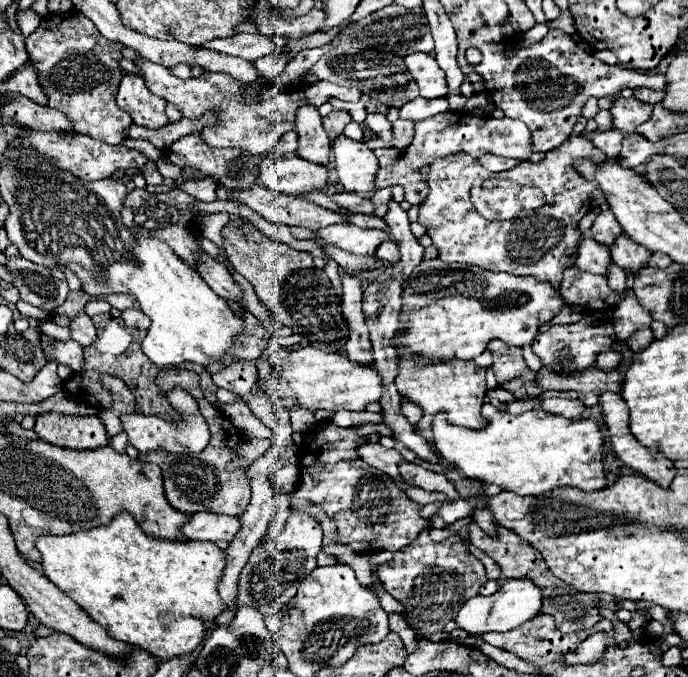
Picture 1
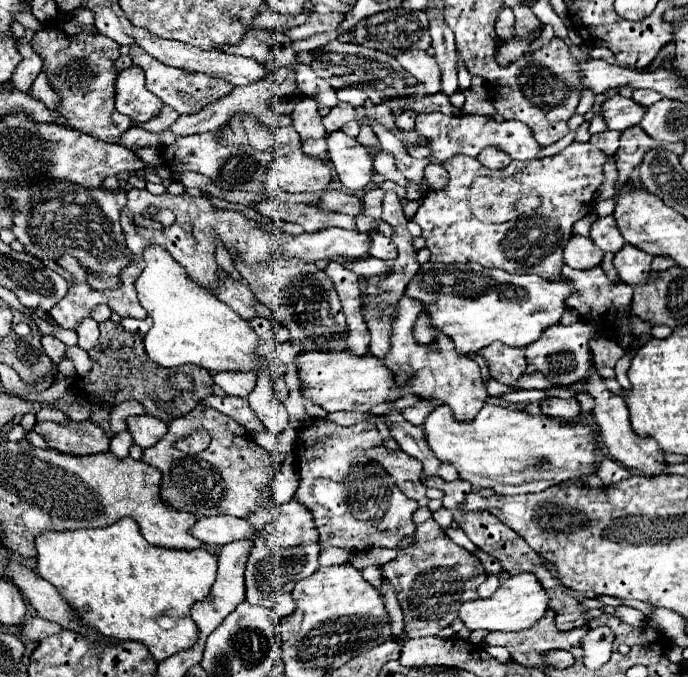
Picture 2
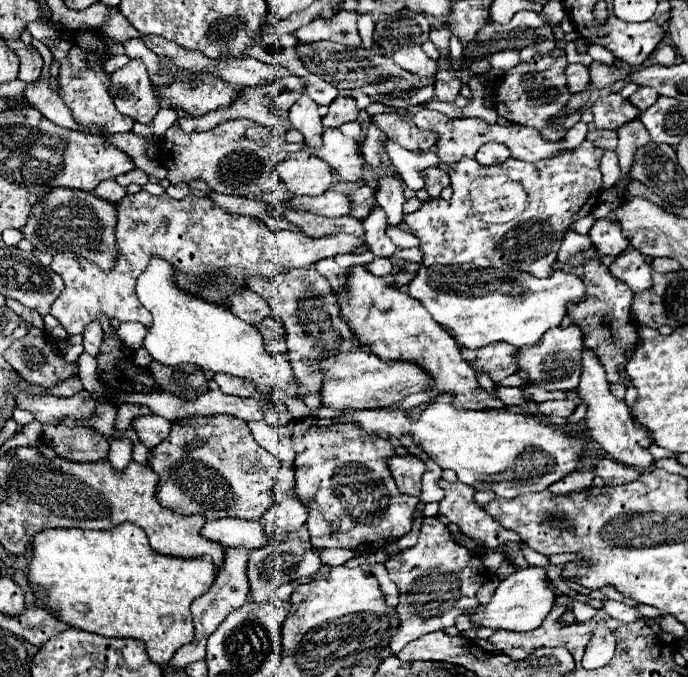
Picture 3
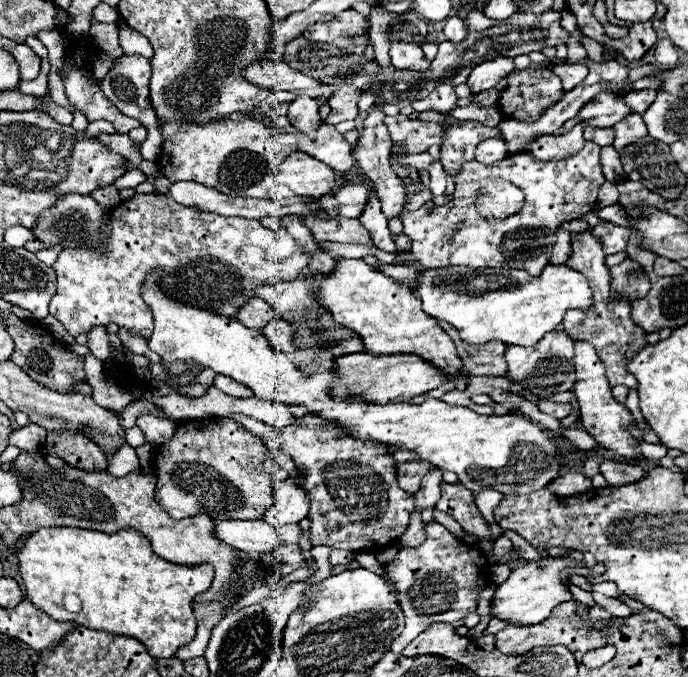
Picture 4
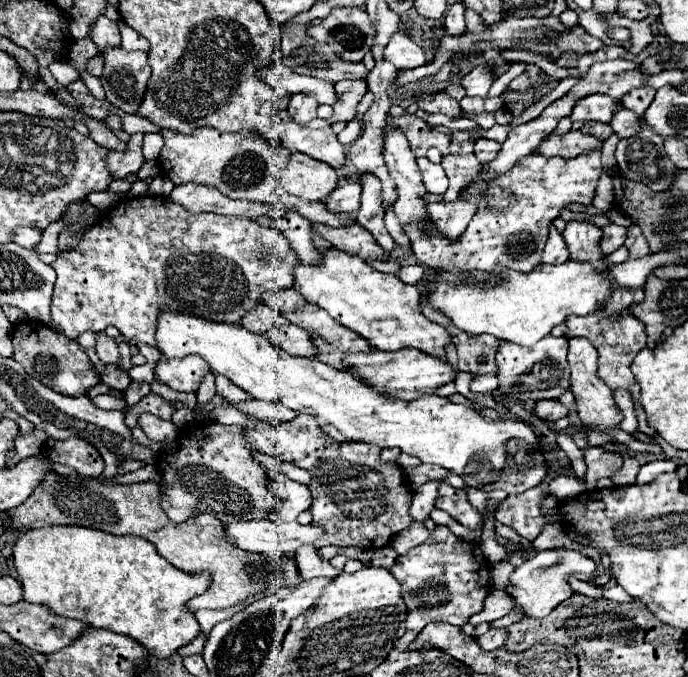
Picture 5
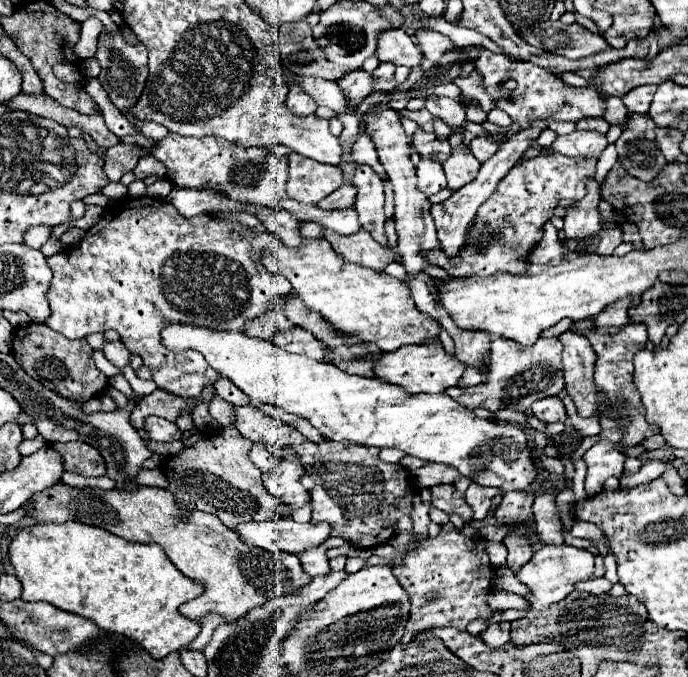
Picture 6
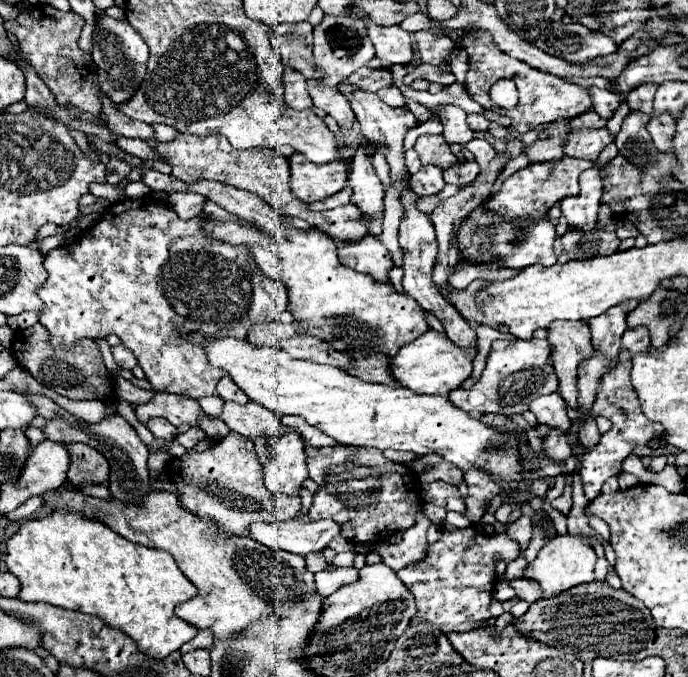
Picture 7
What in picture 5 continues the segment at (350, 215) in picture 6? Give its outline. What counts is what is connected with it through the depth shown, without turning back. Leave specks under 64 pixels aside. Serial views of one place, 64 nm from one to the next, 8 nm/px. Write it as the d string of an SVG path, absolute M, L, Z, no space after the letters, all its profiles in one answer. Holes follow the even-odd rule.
M162 128L160 134L164 136L164 148L160 150L158 166L174 184L196 182L214 186L224 196L236 200L282 202L278 186L280 174L290 158L288 148L274 148L268 140L260 140L260 136L252 138L248 132L216 132L216 128L196 128L192 136ZM296 200L296 210L308 218L310 222L322 222L322 224L330 224L330 226L344 226L350 224L350 216L348 214L334 214L328 212L326 206L322 202L306 202L306 200Z

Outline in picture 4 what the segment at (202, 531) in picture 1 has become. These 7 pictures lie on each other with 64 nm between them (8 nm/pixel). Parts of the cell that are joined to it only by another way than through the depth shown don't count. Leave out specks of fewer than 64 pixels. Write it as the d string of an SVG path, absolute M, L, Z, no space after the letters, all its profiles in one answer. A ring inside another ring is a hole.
M222 520L214 524L214 536L240 552L266 554L280 544L296 544L302 530L298 524L274 530L264 520Z

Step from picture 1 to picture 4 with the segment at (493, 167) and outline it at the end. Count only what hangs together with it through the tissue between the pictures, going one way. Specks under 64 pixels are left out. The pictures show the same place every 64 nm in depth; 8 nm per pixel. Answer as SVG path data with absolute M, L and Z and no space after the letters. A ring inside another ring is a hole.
M488 138L476 148L476 160L482 164L494 164L508 156L508 148L502 138Z

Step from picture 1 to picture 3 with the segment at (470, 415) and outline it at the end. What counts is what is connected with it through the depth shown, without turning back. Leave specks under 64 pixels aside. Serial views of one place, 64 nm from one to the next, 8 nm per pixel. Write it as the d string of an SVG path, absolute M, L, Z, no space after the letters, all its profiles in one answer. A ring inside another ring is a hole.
M352 266L348 270L346 294L350 298L348 302L338 296L338 302L342 306L342 318L352 326L352 332L360 338L360 342L370 346L380 360L414 362L422 370L428 370L428 376L434 380L430 390L438 394L452 394L452 404L456 408L484 410L502 406L500 400L480 388L476 380L476 370L462 358L456 340L452 340L452 336L444 328L440 328L440 324L436 324L432 316L424 312L424 306L408 292L388 286L384 278L370 274L368 270L364 270L364 266Z

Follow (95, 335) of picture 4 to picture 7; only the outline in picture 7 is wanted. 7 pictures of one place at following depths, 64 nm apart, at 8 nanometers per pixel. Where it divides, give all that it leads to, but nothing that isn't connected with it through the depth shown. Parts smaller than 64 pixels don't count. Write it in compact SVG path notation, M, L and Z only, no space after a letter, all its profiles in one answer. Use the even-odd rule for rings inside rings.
M124 344L112 346L112 356L114 356L114 362L116 362L120 368L126 368L126 370L132 370L132 368L138 364L136 356L134 356Z

